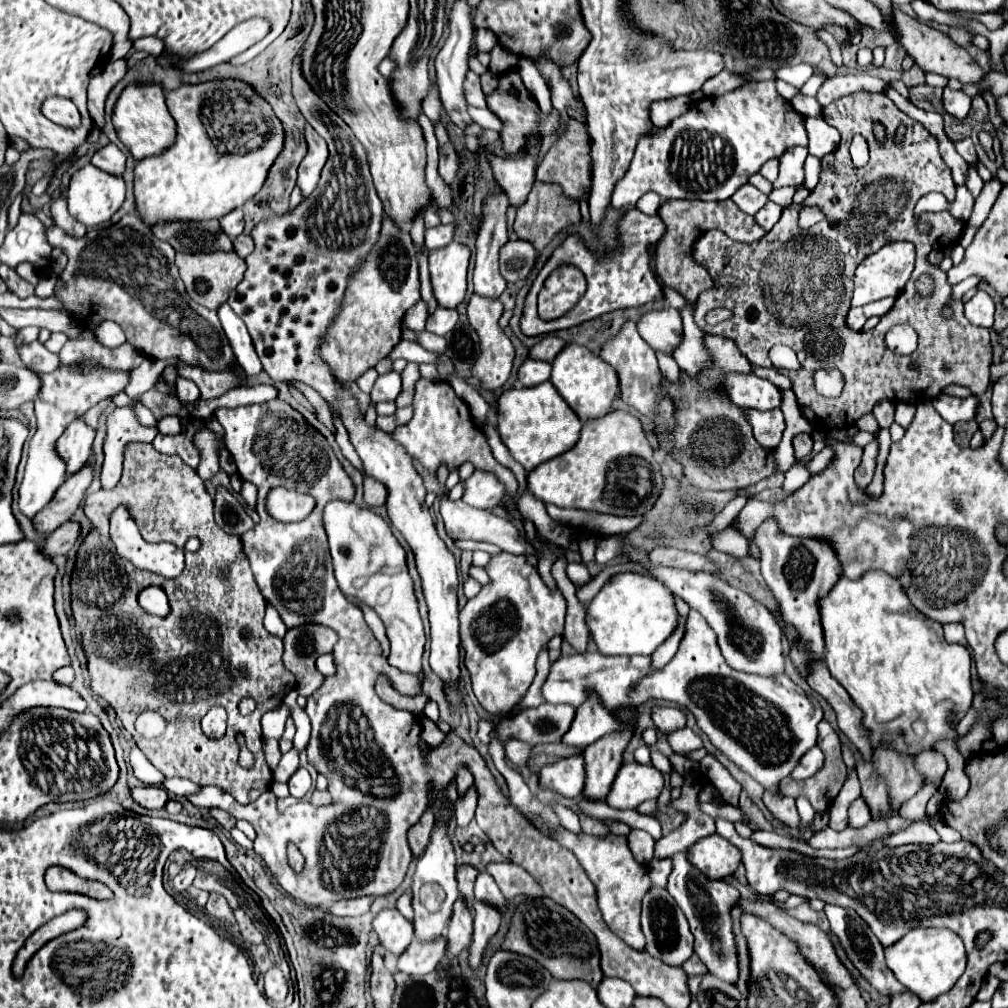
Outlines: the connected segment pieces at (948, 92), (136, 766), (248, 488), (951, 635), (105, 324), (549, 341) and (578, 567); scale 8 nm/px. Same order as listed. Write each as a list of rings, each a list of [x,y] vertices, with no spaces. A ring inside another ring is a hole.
[[[945,87],[943,91],[943,109],[957,117],[957,119],[965,119],[965,107],[969,107],[971,101],[969,101],[969,95],[965,95],[963,91],[953,91],[949,87]]]
[[[131,743],[131,751],[129,751],[129,765],[133,769],[133,775],[145,783],[145,785],[161,785],[161,781],[165,779],[161,771],[157,771],[149,759],[141,753],[141,749],[137,749],[135,743]]]
[[[245,481],[245,483],[243,483],[241,497],[245,499],[245,503],[247,503],[251,509],[257,507],[257,487],[255,487],[255,485],[249,485],[249,483]]]
[[[947,623],[947,625],[943,625],[943,629],[945,629],[945,639],[947,639],[947,641],[967,645],[965,633],[963,633],[963,625],[961,625],[961,623]]]
[[[101,321],[95,335],[97,335],[99,343],[105,347],[117,347],[117,345],[125,343],[125,333],[115,321]]]
[[[547,335],[547,337],[543,337],[537,345],[531,347],[529,357],[531,357],[531,359],[549,361],[549,363],[551,363],[551,361],[557,357],[557,353],[559,353],[565,345],[567,345],[567,341],[555,337],[555,335]]]
[[[569,563],[569,565],[567,565],[567,575],[569,575],[569,579],[571,579],[577,587],[583,587],[583,585],[587,585],[587,583],[593,579],[593,577],[589,575],[587,567],[581,565],[581,563]]]

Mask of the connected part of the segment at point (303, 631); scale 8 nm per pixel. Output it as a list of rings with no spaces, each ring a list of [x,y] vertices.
[[[303,625],[289,629],[283,643],[283,663],[297,677],[297,693],[309,697],[323,683],[321,673],[315,669],[315,659],[333,651],[337,635],[323,625]]]

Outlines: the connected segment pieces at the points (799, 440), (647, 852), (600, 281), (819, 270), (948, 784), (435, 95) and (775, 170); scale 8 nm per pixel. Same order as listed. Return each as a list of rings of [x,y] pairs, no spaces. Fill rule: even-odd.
[[[795,435],[793,439],[793,449],[795,449],[795,457],[801,459],[805,457],[813,447],[813,439],[809,435]]]
[[[631,829],[627,841],[629,841],[629,849],[631,849],[635,861],[639,865],[647,867],[651,863],[651,859],[653,859],[653,845],[655,845],[653,837],[649,833],[641,831],[641,829]]]
[[[631,209],[625,213],[623,221],[619,223],[619,239],[621,239],[621,249],[613,255],[613,257],[603,257],[597,259],[583,243],[577,235],[567,237],[567,241],[553,253],[553,257],[545,263],[545,267],[541,269],[541,273],[537,275],[527,299],[525,299],[525,309],[523,309],[523,317],[521,317],[521,329],[525,335],[541,335],[541,333],[553,333],[559,329],[569,329],[575,325],[581,325],[593,317],[599,317],[603,313],[615,311],[615,309],[625,309],[625,307],[637,307],[649,301],[659,301],[663,299],[661,293],[661,285],[657,281],[657,277],[653,275],[651,267],[649,267],[649,245],[657,245],[657,241],[663,237],[665,233],[665,225],[663,221],[659,221],[659,217],[651,217],[645,215],[637,209]],[[561,265],[573,265],[577,267],[585,279],[587,279],[587,291],[581,297],[581,301],[563,317],[553,319],[553,321],[541,321],[537,315],[537,295],[539,289],[543,287],[545,279]]]
[[[857,91],[857,93],[845,95],[845,97],[835,99],[833,103],[829,103],[823,109],[823,117],[829,125],[839,129],[841,143],[835,149],[835,153],[829,153],[821,159],[819,183],[801,205],[817,205],[823,213],[827,213],[837,223],[823,221],[823,223],[813,225],[809,231],[805,231],[797,225],[797,213],[799,213],[801,205],[791,203],[789,207],[783,209],[783,215],[775,223],[775,227],[751,245],[749,243],[733,243],[729,237],[725,237],[717,229],[703,233],[699,237],[699,241],[695,243],[693,255],[701,265],[705,265],[705,269],[713,277],[715,285],[713,285],[713,289],[707,289],[699,295],[699,299],[695,303],[695,323],[701,327],[703,333],[731,337],[737,343],[737,347],[741,349],[741,353],[745,353],[745,357],[751,361],[753,367],[773,367],[771,361],[769,361],[769,349],[773,345],[781,343],[781,345],[793,347],[793,351],[799,357],[801,369],[799,371],[781,369],[781,371],[793,381],[793,393],[797,395],[797,403],[801,407],[801,413],[811,423],[813,431],[819,431],[819,433],[829,433],[833,429],[853,427],[857,417],[861,417],[865,413],[871,413],[875,403],[881,401],[881,399],[905,401],[905,403],[917,405],[917,403],[931,401],[933,397],[937,397],[941,393],[943,387],[947,387],[951,383],[959,383],[959,385],[969,387],[973,395],[985,393],[985,389],[989,387],[991,365],[993,365],[991,333],[989,333],[989,329],[975,327],[967,321],[967,317],[963,315],[963,303],[951,299],[952,285],[948,282],[946,272],[935,268],[935,266],[929,266],[927,260],[931,249],[951,247],[953,243],[959,241],[959,237],[963,233],[963,223],[955,221],[947,211],[943,211],[943,213],[935,215],[935,221],[933,221],[935,237],[933,237],[933,233],[931,233],[931,237],[923,237],[917,231],[915,215],[913,215],[915,203],[931,191],[943,193],[947,201],[955,199],[955,183],[953,183],[953,177],[951,177],[951,169],[947,167],[947,163],[943,161],[943,157],[939,153],[939,141],[919,121],[907,117],[883,93]],[[871,121],[879,121],[885,127],[885,139],[887,141],[883,145],[877,143],[877,139],[871,135]],[[901,123],[907,127],[907,133],[905,133],[903,143],[895,145],[893,135],[895,135],[895,129]],[[853,135],[863,135],[869,143],[871,159],[861,169],[855,169],[849,155],[847,155],[847,149],[849,149],[849,143],[851,143]],[[833,197],[837,197],[837,203],[831,201]],[[889,241],[913,241],[915,243],[915,247],[917,247],[915,268],[901,295],[895,299],[891,310],[880,318],[875,328],[868,332],[849,331],[849,329],[845,329],[845,317],[847,317],[849,301],[851,301],[851,295],[853,295],[853,269],[869,253],[875,253],[879,247],[883,247]],[[924,273],[932,275],[935,282],[935,289],[931,297],[921,297],[915,287],[918,275]],[[945,305],[953,307],[953,319],[943,319],[941,317],[941,309]],[[715,307],[729,309],[733,313],[731,319],[719,323],[719,325],[707,325],[705,323],[705,313],[709,309],[715,309]],[[899,323],[911,323],[911,327],[919,335],[917,351],[907,355],[907,357],[891,353],[887,349],[887,345],[883,343],[885,333],[893,325],[899,325]],[[911,363],[917,363],[919,367],[913,369]],[[817,369],[839,369],[841,371],[841,375],[845,379],[845,387],[843,387],[843,393],[839,397],[827,399],[827,397],[819,395],[813,389],[813,371],[817,371]]]
[[[941,739],[935,743],[935,749],[941,751],[945,757],[947,757],[947,763],[949,763],[949,769],[943,777],[943,783],[941,783],[941,793],[943,797],[965,797],[967,789],[969,789],[969,779],[965,777],[965,757],[959,753],[957,745],[955,745],[955,739]]]
[[[437,83],[431,87],[431,93],[427,95],[427,99],[425,99],[423,103],[425,103],[423,113],[425,113],[433,123],[440,120],[441,101],[439,101],[439,89],[437,89]]]
[[[773,159],[773,161],[767,161],[763,167],[761,167],[761,171],[759,171],[767,181],[771,181],[771,183],[775,183],[775,179],[777,179],[777,175],[779,175],[779,161],[777,159]]]

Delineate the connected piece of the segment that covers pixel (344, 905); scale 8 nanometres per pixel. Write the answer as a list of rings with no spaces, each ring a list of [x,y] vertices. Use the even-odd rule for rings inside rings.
[[[359,897],[359,899],[341,899],[335,905],[329,907],[329,913],[337,917],[359,917],[369,911],[371,899],[369,897]]]

